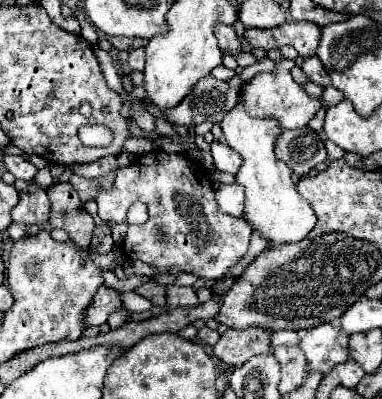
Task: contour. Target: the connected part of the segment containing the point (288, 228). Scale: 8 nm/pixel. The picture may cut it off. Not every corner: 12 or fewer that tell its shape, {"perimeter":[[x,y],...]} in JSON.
{"perimeter":[[239,102],[221,122],[243,158],[243,218],[267,248],[307,238],[317,216],[273,152],[275,120]]}

